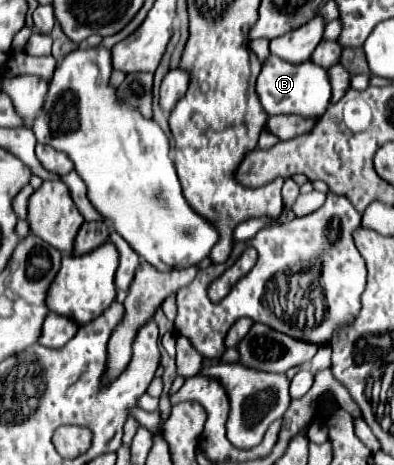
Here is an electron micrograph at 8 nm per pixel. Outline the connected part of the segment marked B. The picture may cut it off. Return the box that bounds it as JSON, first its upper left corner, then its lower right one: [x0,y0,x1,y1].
[256,54,332,116]

